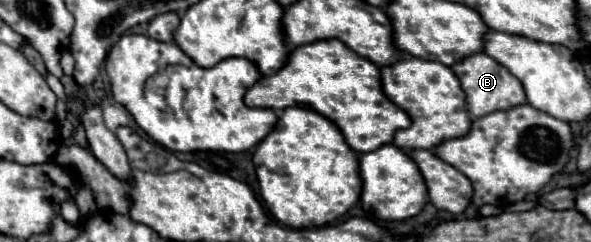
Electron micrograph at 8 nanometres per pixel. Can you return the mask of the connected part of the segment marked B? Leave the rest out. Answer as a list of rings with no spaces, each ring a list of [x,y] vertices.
[[[477,52],[477,54],[463,58],[461,62],[455,62],[451,66],[451,70],[459,78],[461,88],[467,96],[467,110],[469,110],[471,118],[481,118],[489,112],[507,110],[507,108],[513,108],[513,106],[527,102],[521,82],[505,66],[501,66],[499,62],[489,58],[485,52]]]

